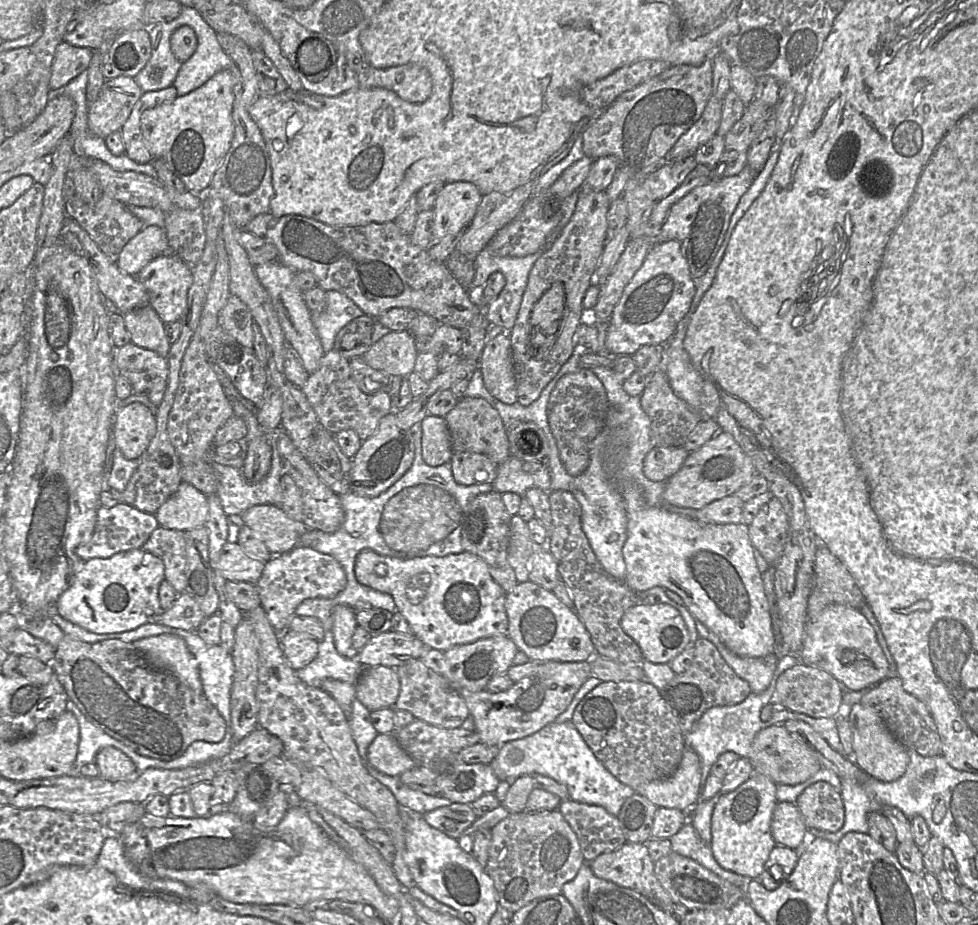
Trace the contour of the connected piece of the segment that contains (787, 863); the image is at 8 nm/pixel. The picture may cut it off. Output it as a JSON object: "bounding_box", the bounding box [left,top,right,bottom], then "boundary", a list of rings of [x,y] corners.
{"bounding_box":[758,845,799,890],"boundary":[[[776,845],[758,879],[767,890],[778,888],[795,868],[799,856],[794,849]]]}

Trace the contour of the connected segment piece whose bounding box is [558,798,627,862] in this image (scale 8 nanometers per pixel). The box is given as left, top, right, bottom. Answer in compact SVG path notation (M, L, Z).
M569 798L560 804L558 810L576 834L585 862L627 843L617 817L600 806Z

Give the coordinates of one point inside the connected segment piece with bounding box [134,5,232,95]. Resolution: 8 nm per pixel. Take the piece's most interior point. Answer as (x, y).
(162, 70)

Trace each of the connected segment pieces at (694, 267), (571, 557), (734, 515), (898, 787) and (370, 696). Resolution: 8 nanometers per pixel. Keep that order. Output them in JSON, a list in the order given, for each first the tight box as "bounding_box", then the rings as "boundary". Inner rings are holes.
[{"bounding_box":[659,165,757,279],"boundary":[[[746,165],[734,176],[714,179],[695,188],[670,207],[661,225],[659,242],[677,240],[680,243],[693,279],[699,279],[713,262],[739,200],[750,188],[757,174]]]},{"bounding_box":[546,491,645,664],"boundary":[[[568,491],[549,492],[552,513],[552,534],[546,547],[553,555],[558,565],[560,579],[570,589],[574,601],[574,611],[587,629],[595,654],[620,663],[642,664],[645,659],[637,643],[629,637],[621,627],[621,619],[631,607],[640,604],[638,593],[633,591],[624,580],[618,580],[605,571],[592,550],[589,540],[582,529],[582,508],[572,493]]]},{"bounding_box":[695,496,743,524],"boundary":[[[736,496],[724,497],[697,510],[695,519],[704,523],[739,524],[742,521],[743,504]]]},{"bounding_box":[809,750,936,843],"boundary":[[[908,750],[909,764],[906,772],[899,779],[893,782],[882,782],[872,777],[864,781],[841,779],[841,797],[844,804],[844,823],[836,832],[819,831],[809,829],[814,837],[820,837],[834,843],[849,832],[868,833],[868,815],[873,811],[881,812],[884,806],[893,806],[910,813],[917,808],[922,808],[921,812],[926,815],[929,824],[933,824],[934,800],[928,801],[928,790],[931,787],[931,777],[934,774],[936,763],[934,757],[921,756],[913,750]]]},{"bounding_box":[355,666,400,712],"boundary":[[[373,666],[358,678],[355,698],[371,712],[382,708],[393,708],[400,692],[400,681],[395,669]]]}]

